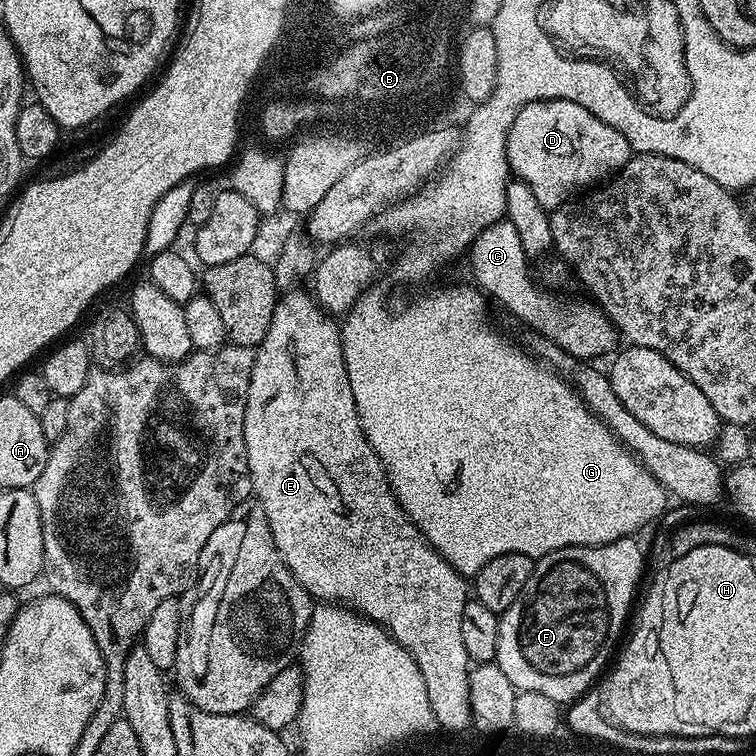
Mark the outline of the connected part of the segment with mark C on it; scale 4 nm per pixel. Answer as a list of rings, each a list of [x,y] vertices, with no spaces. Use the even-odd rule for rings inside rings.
[[[508,219],[492,223],[480,232],[469,245],[467,256],[473,283],[493,301],[498,300],[514,317],[526,324],[527,329],[550,338],[580,360],[598,360],[598,357],[617,349],[619,333],[603,309],[588,300],[562,298],[550,292],[551,289],[544,290],[534,284],[528,270],[530,258],[525,254],[518,230]]]

